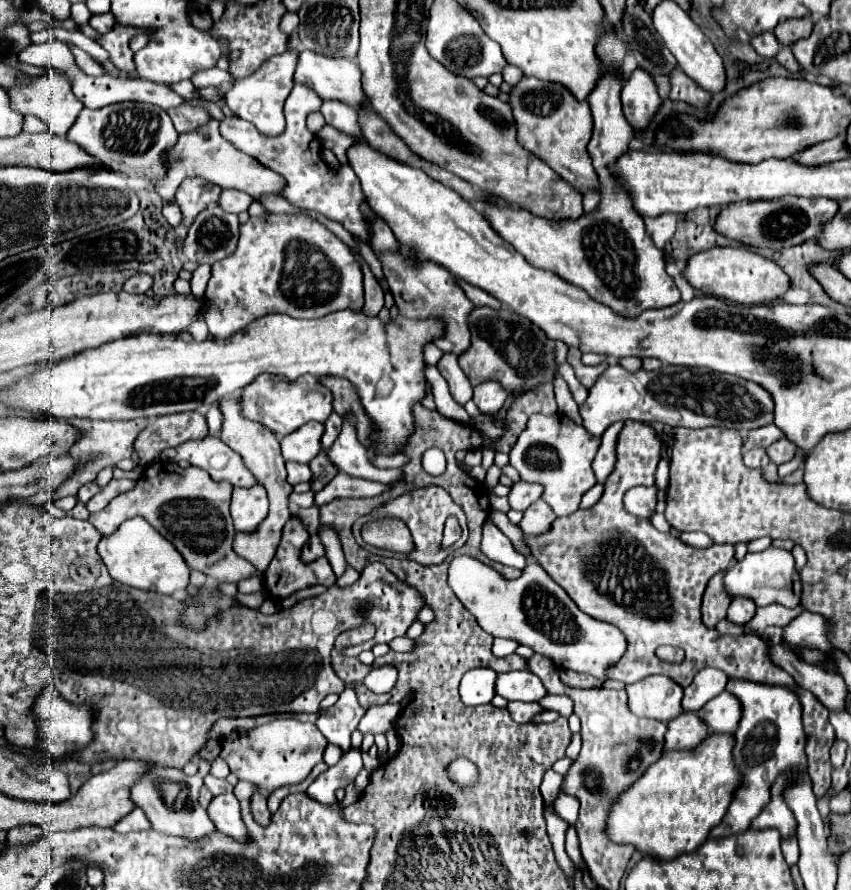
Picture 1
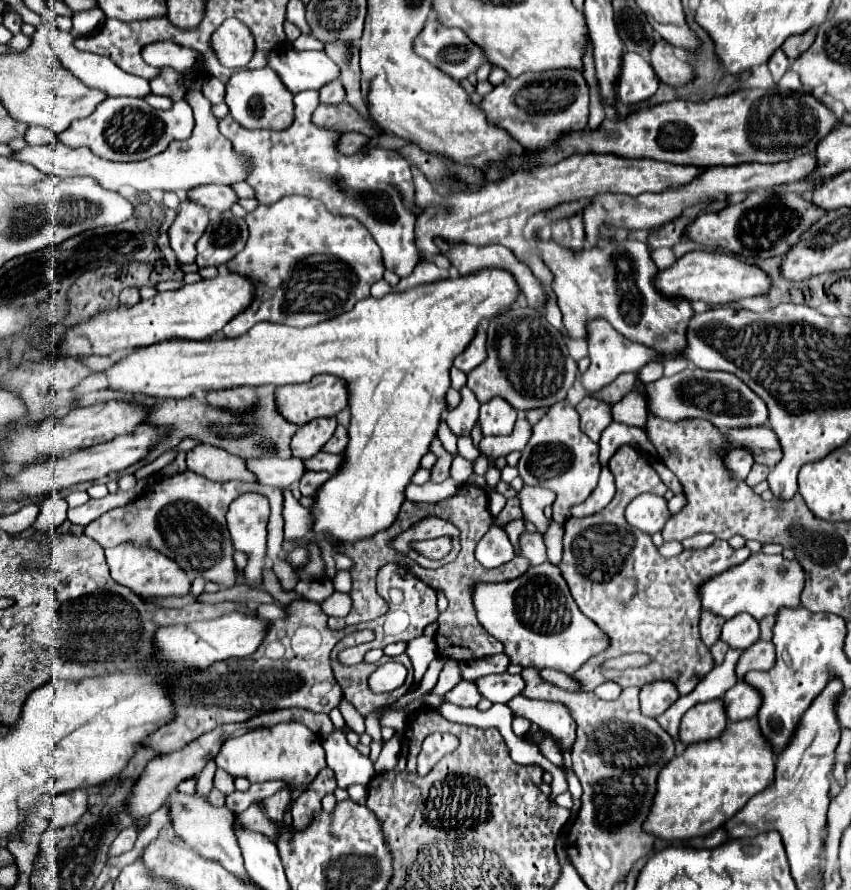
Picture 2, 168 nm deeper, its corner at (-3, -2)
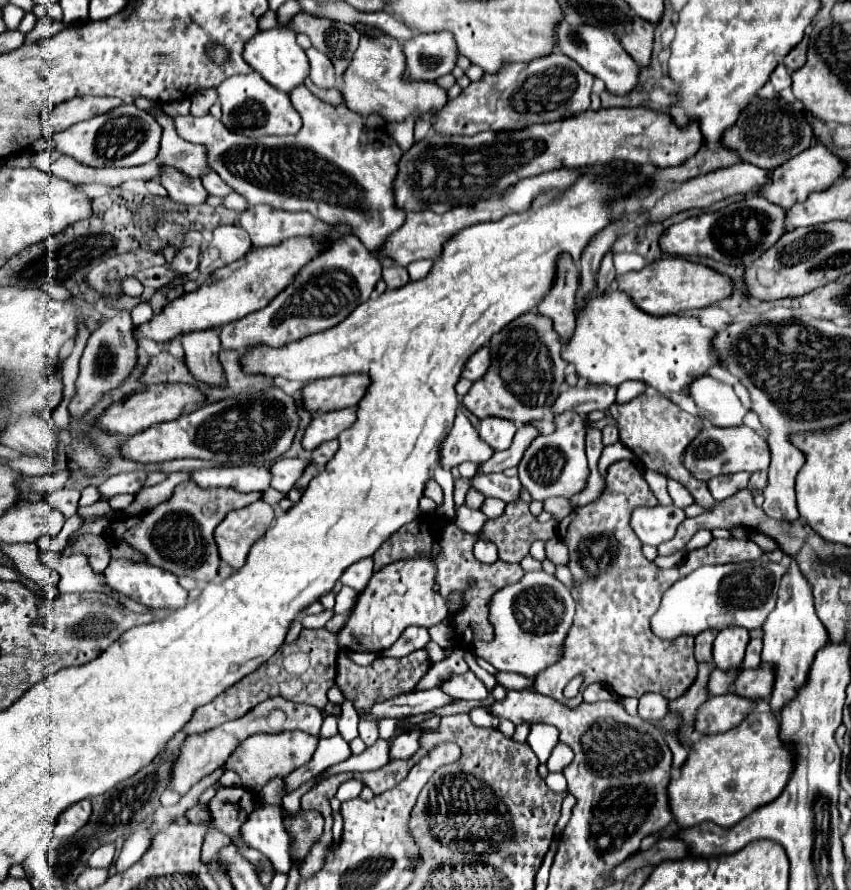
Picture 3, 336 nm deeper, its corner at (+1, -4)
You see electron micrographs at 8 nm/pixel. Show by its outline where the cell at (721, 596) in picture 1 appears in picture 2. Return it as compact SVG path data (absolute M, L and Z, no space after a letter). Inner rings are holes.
M709 611L701 613L701 641L711 647L721 635L721 627L723 627L723 619L719 619L717 615L711 615Z

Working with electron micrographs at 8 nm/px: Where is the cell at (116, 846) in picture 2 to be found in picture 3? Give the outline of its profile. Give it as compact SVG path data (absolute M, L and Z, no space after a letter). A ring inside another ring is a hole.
M107 843L107 845L99 847L99 849L91 855L89 867L103 867L103 869L107 869L113 859L115 859L115 843Z

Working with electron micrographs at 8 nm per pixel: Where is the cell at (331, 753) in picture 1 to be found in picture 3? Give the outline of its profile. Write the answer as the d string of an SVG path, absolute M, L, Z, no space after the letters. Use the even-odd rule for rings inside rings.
M347 779L347 781L343 781L341 785L339 785L339 789L337 789L337 799L339 801L347 801L347 799L355 799L359 793L361 793L361 789L363 789L363 783L359 781L359 779Z

